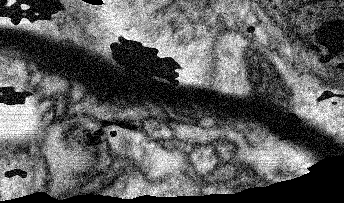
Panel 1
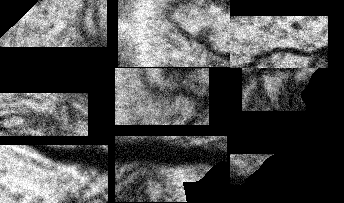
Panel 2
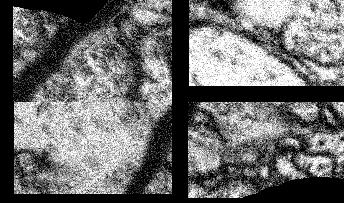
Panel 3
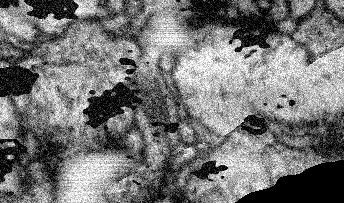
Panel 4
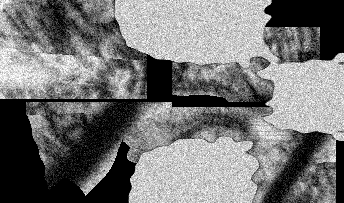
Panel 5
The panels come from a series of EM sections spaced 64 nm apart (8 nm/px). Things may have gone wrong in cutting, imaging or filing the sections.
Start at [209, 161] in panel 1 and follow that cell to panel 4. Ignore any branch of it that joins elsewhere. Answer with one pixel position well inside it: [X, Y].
[115, 22]

